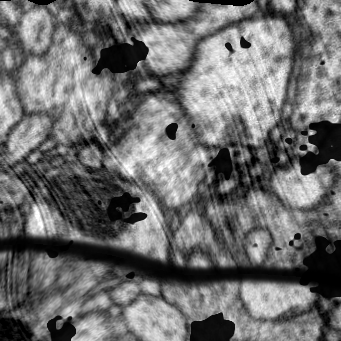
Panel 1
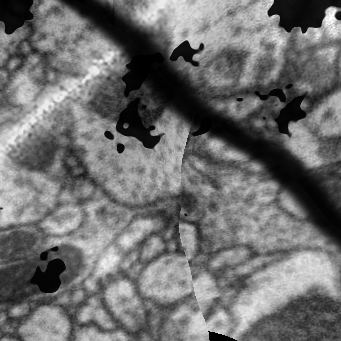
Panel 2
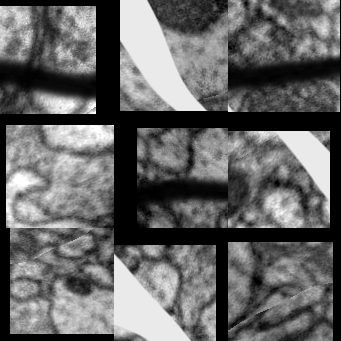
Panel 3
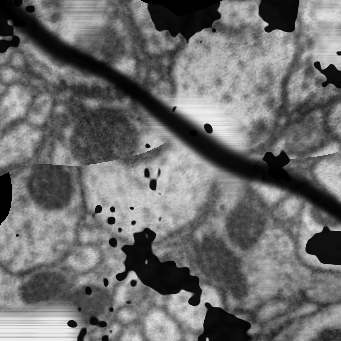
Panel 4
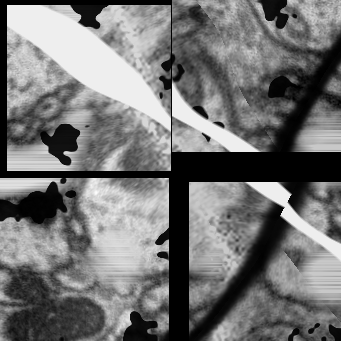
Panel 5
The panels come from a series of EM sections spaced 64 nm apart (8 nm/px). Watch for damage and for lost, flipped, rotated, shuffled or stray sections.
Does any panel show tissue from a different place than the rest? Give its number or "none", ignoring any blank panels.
none

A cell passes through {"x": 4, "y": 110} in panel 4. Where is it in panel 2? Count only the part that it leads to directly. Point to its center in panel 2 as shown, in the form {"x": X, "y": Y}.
{"x": 26, "y": 81}

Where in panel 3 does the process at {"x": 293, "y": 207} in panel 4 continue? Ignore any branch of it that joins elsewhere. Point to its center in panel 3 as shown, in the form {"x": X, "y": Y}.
{"x": 21, "y": 289}

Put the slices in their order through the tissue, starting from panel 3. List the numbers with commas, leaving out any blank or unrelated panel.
3, 1, 5, 2, 4

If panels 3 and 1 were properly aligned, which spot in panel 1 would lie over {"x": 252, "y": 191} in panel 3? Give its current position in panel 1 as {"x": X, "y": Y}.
{"x": 32, "y": 333}

